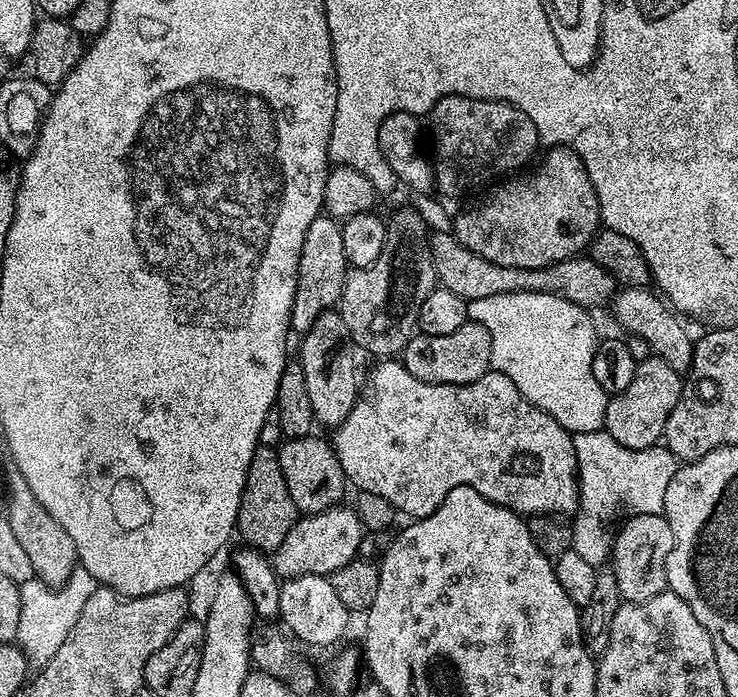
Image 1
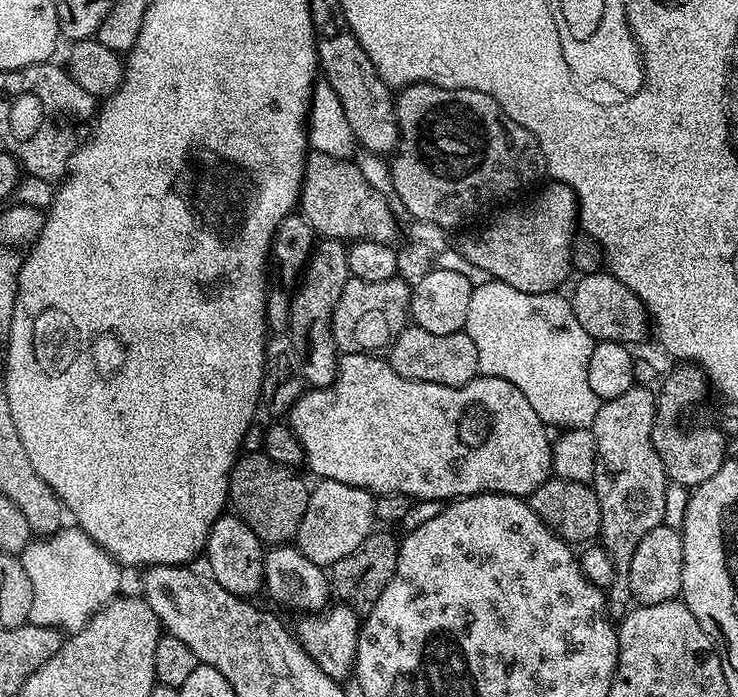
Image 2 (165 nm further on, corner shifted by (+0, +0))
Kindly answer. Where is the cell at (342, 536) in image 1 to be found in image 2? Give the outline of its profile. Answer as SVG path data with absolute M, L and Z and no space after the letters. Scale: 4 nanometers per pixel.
M320 480L317 488L308 493L306 514L302 514L302 522L294 537L295 547L300 549L310 562L321 566L331 566L338 558L346 558L374 530L376 502L373 493L358 486L346 486L346 482Z

